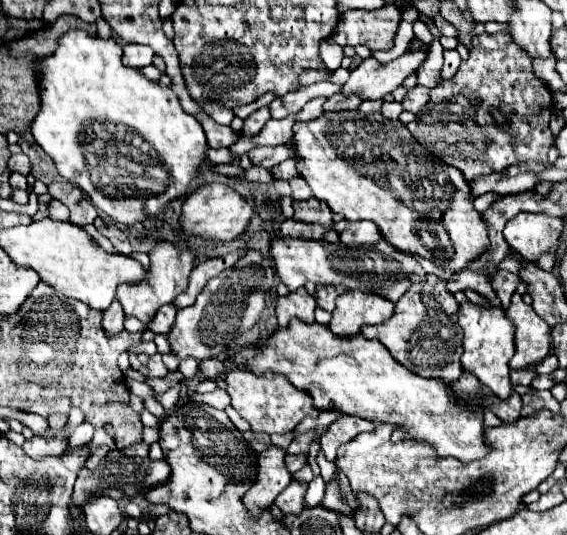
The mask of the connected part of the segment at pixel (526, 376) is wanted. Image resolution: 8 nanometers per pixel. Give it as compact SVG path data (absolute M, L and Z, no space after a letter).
M521 369L521 371L511 371L511 383L513 385L531 385L535 377L535 371L533 369Z

